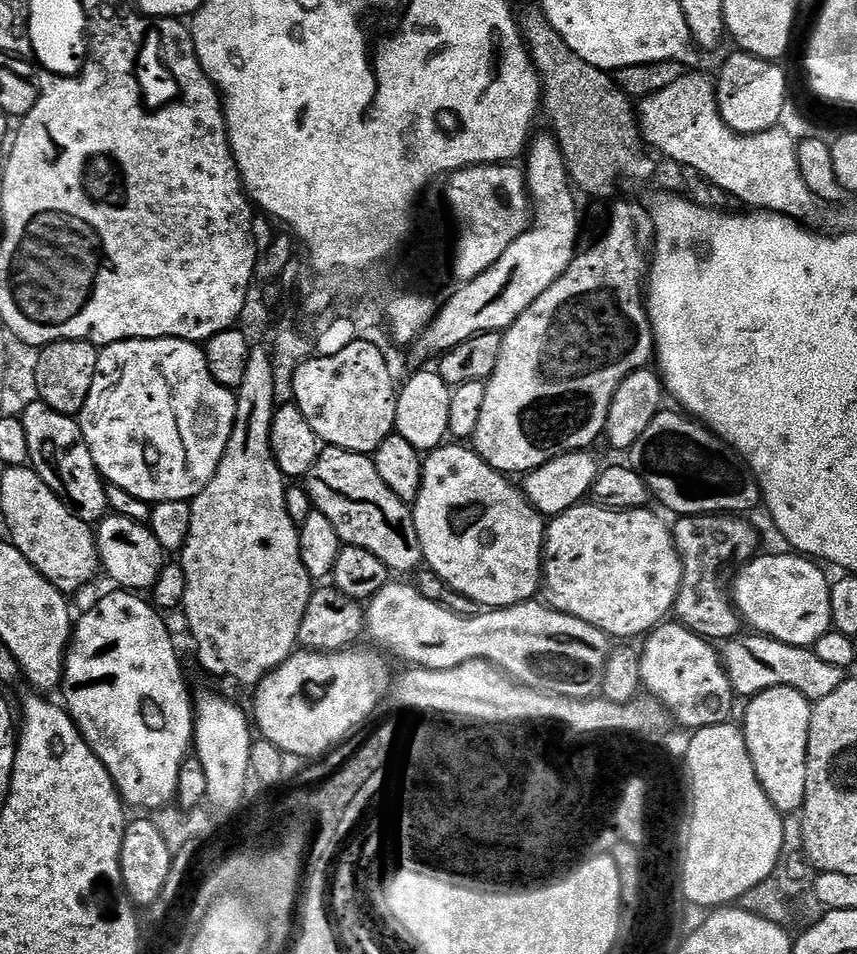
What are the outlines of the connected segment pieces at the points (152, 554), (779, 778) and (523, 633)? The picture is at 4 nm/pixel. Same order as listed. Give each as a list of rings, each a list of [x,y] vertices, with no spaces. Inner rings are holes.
[[[108,514],[95,529],[96,545],[100,555],[103,575],[113,580],[113,585],[124,590],[151,589],[166,565],[166,551],[159,544],[147,523],[131,520],[125,516]]]
[[[771,688],[751,697],[747,704],[742,731],[758,782],[780,813],[799,813],[806,798],[806,758],[812,704],[793,688]]]
[[[389,582],[367,601],[364,627],[367,639],[381,644],[376,646],[385,653],[401,656],[408,666],[446,671],[472,659],[484,659],[496,664],[517,684],[539,693],[574,700],[595,697],[604,687],[610,637],[567,612],[557,612],[544,602],[536,603],[480,610],[475,616],[459,616],[438,602],[430,602],[430,598],[422,598],[411,583]]]

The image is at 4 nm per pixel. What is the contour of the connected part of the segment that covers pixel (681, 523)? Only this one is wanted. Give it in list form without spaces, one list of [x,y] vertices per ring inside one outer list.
[[[736,514],[682,516],[675,521],[677,524],[671,525],[672,540],[676,544],[682,562],[682,582],[678,590],[674,616],[679,624],[686,626],[694,634],[698,634],[703,640],[709,642],[732,640],[742,632],[742,617],[736,611],[730,591],[734,579],[734,568],[728,565],[728,560],[747,562],[761,551],[759,534],[744,520],[747,519]]]

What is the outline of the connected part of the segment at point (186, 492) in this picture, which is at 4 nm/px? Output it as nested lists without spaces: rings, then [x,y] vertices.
[[[123,340],[117,344],[105,344],[100,348],[98,370],[94,374],[94,386],[90,386],[86,406],[82,406],[78,421],[97,470],[111,487],[126,490],[130,494],[134,494],[134,498],[142,498],[153,506],[175,500],[191,502],[207,486],[210,478],[214,478],[214,474],[222,462],[236,421],[236,394],[233,389],[219,384],[214,378],[214,374],[210,374],[204,357],[204,349],[199,343],[191,340]]]

